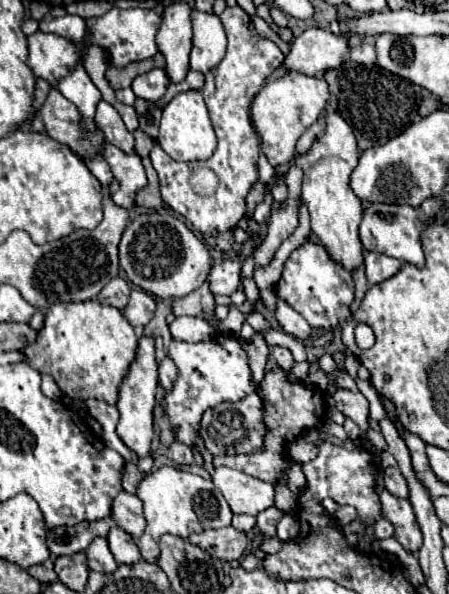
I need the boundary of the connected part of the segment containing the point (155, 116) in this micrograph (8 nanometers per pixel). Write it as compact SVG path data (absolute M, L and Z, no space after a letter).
M138 99L136 105L134 105L134 109L136 109L138 119L140 119L140 129L142 129L144 133L148 133L152 139L156 139L162 111L160 111L160 109L154 109L154 103L144 101L144 99Z

